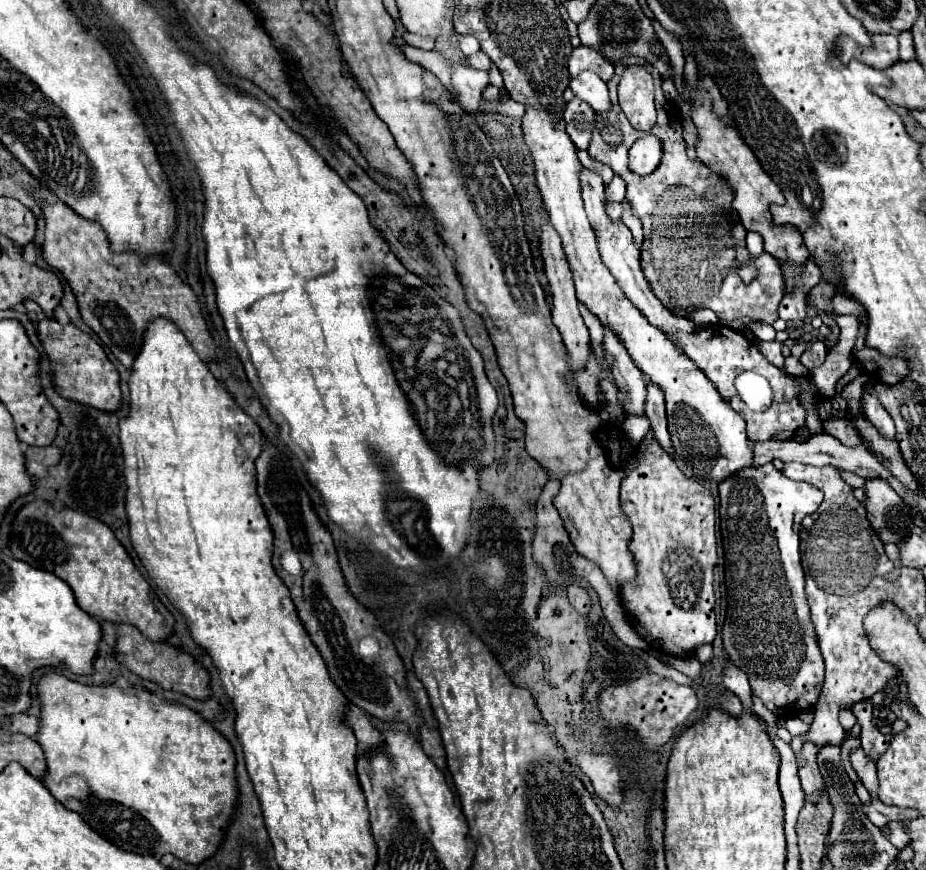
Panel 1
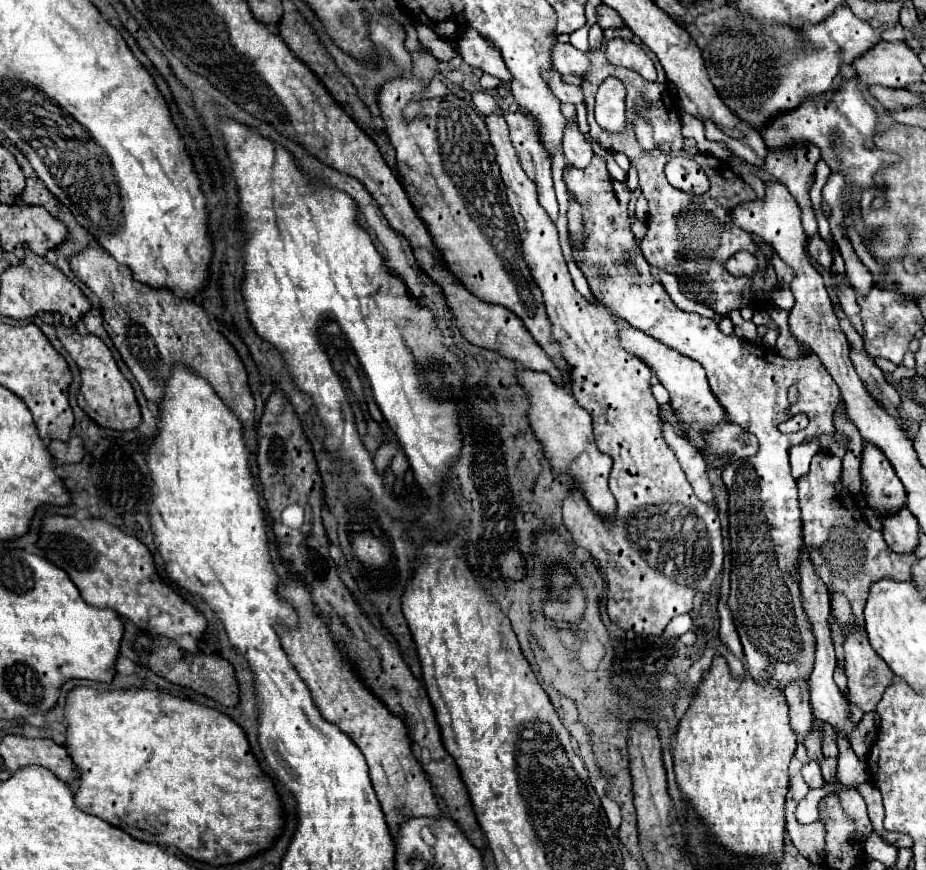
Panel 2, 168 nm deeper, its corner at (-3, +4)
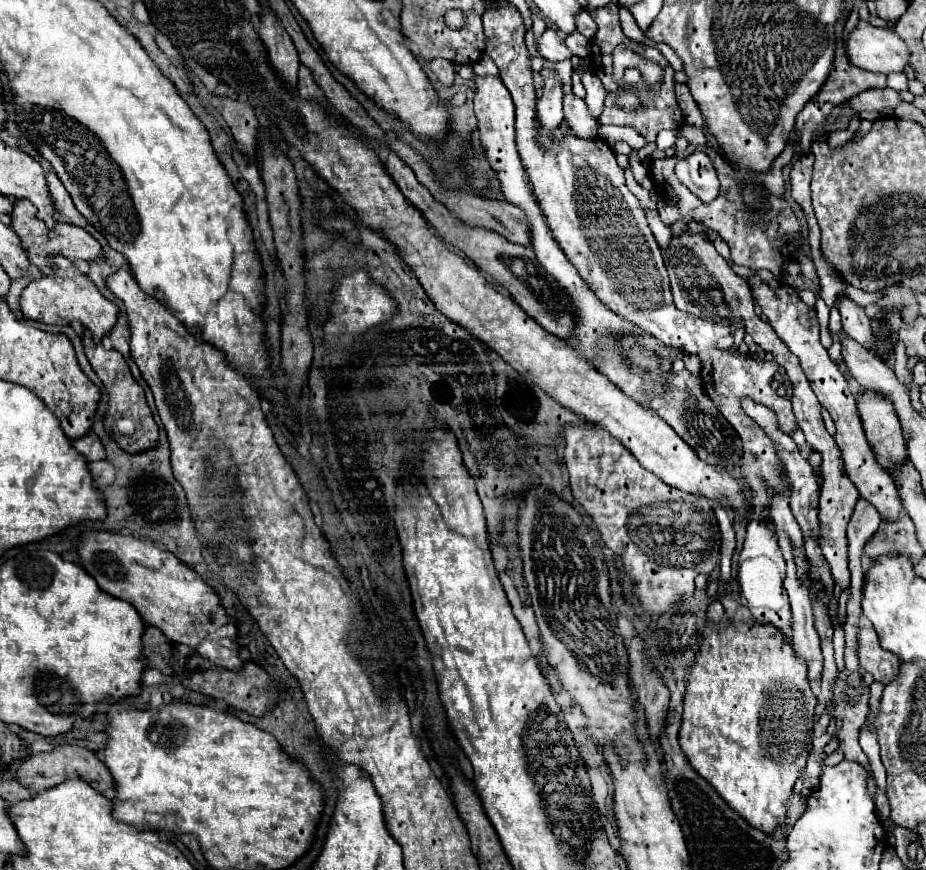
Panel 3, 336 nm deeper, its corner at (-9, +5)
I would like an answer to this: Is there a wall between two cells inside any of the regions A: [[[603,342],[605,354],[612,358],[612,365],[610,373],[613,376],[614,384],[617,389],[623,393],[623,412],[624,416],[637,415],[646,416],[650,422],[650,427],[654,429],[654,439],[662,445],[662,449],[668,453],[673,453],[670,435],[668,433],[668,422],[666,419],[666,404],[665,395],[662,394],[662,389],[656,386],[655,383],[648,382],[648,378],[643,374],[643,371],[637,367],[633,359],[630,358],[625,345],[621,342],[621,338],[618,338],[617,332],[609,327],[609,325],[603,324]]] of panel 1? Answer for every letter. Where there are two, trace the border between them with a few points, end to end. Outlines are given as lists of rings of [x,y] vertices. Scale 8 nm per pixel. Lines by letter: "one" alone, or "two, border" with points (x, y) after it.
A: two, border (648, 382), (645, 385), (645, 415)

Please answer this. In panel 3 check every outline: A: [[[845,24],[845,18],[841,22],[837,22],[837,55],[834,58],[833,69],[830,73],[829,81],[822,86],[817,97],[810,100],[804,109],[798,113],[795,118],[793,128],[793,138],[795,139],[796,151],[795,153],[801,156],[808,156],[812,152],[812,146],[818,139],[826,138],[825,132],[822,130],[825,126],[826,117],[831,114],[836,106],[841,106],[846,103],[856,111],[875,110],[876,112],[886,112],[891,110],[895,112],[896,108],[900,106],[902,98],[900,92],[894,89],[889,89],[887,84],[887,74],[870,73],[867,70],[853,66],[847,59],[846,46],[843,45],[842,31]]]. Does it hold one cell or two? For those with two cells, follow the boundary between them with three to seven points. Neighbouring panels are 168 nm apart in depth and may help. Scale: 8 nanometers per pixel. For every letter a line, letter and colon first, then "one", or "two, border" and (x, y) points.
A: two, border (887, 88), (863, 90), (854, 95), (848, 102)

